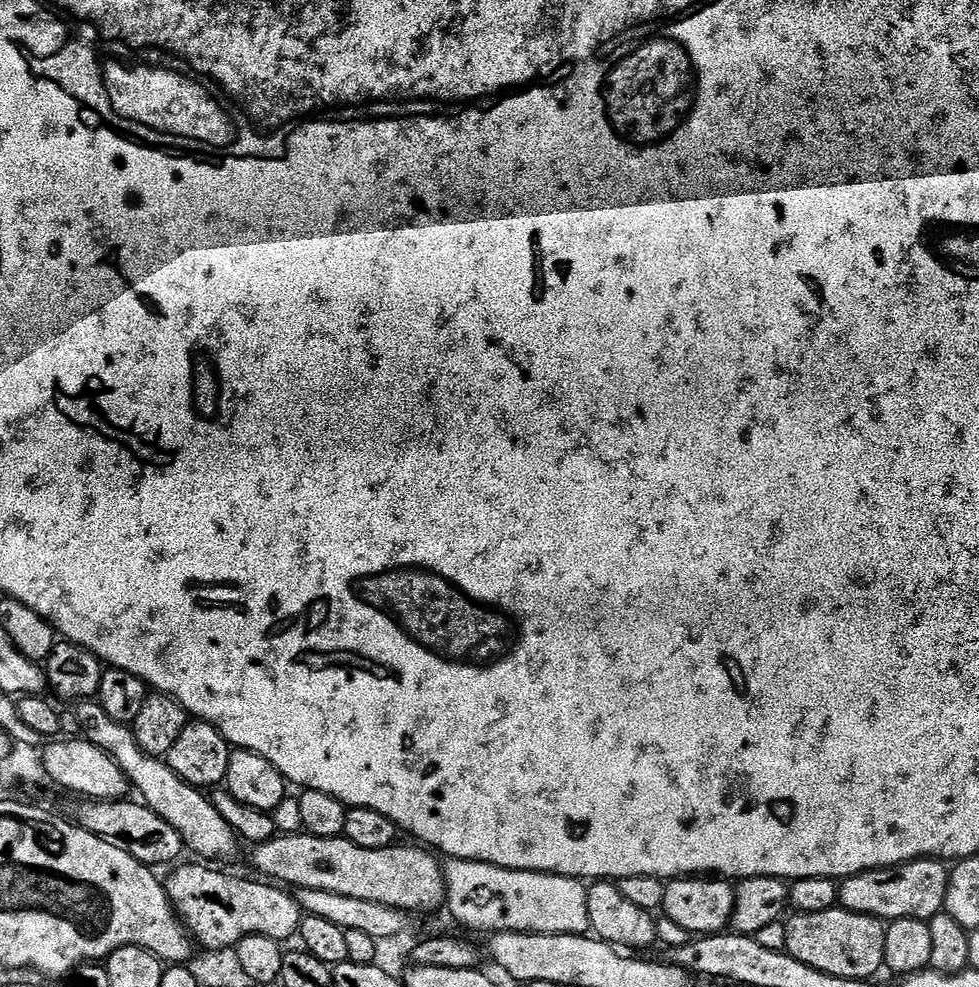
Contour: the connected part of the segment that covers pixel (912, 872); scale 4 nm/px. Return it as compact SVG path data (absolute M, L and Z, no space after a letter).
M935 858L911 860L898 866L866 870L862 874L854 874L839 881L839 907L885 922L902 918L933 920L939 912L944 911L949 871L949 865L945 861Z

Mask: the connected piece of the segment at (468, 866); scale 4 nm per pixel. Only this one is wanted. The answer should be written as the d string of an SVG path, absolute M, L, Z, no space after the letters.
M448 858L442 867L446 909L464 928L473 928L483 934L533 932L547 936L582 936L590 929L590 910L586 906L588 884L585 881L549 872L499 868L473 860Z

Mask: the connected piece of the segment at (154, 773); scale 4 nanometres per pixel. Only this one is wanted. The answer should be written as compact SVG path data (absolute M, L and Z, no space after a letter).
M92 698L77 703L74 708L83 739L88 740L98 750L102 750L122 770L135 795L149 808L154 810L184 839L184 847L189 853L197 852L197 857L208 862L220 862L236 852L237 835L222 818L211 799L201 789L190 786L161 757L146 754L138 746L131 727L114 722L100 704Z

